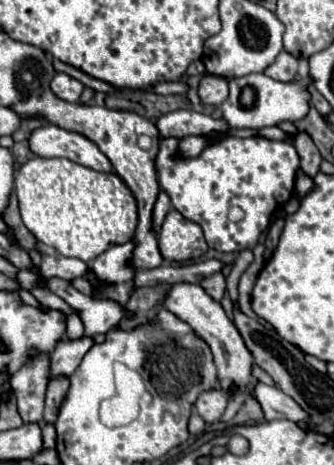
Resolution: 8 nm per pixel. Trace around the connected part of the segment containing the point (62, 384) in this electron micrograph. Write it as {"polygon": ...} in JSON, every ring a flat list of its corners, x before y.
{"polygon":[[57,376,57,378,49,380,47,400,45,400,45,424,55,424,61,404,67,398,67,392,69,392,69,378,67,376]]}

